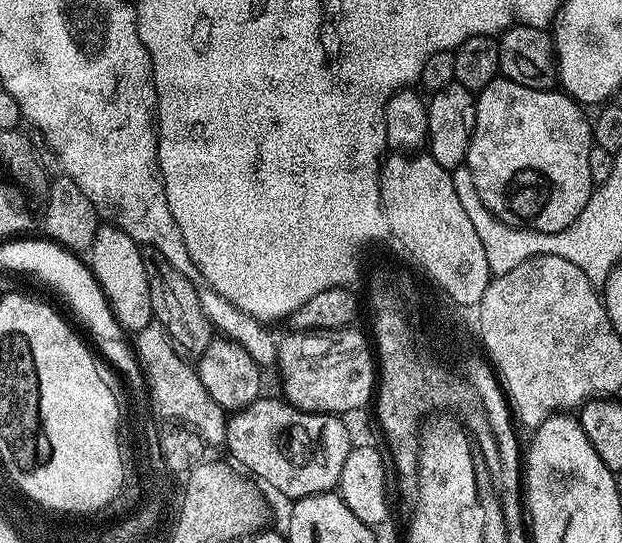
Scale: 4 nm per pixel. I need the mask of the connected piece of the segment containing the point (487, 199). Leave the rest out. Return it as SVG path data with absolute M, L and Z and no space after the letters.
M497 78L476 96L476 121L468 147L466 166L474 178L478 198L502 222L535 232L566 230L593 190L590 178L590 150L594 146L593 121L587 112L563 90L531 88L513 80Z

